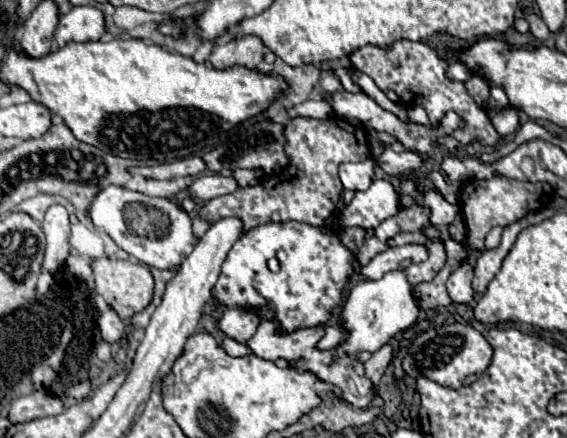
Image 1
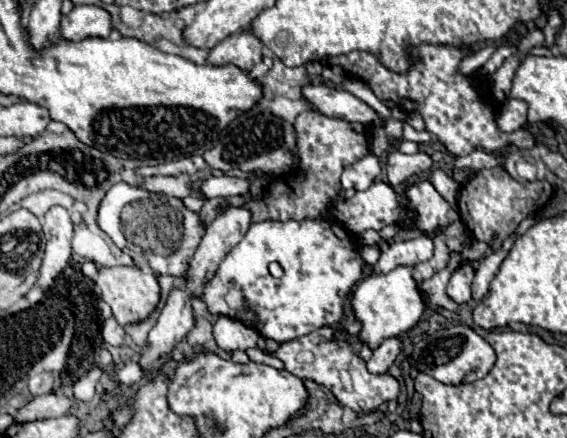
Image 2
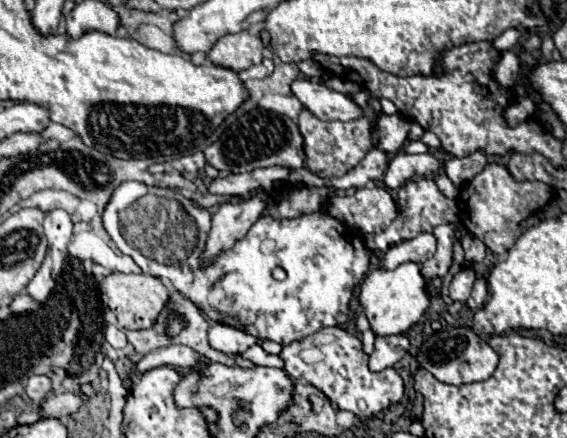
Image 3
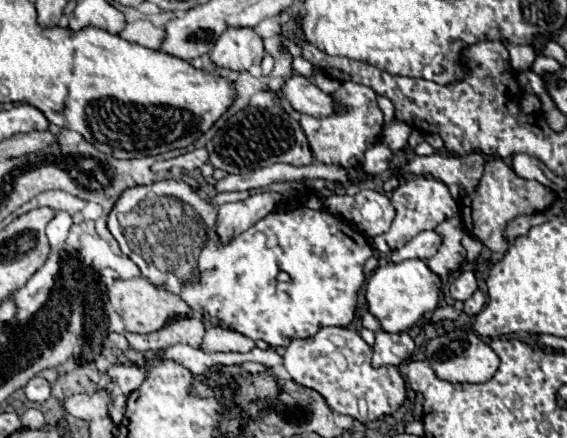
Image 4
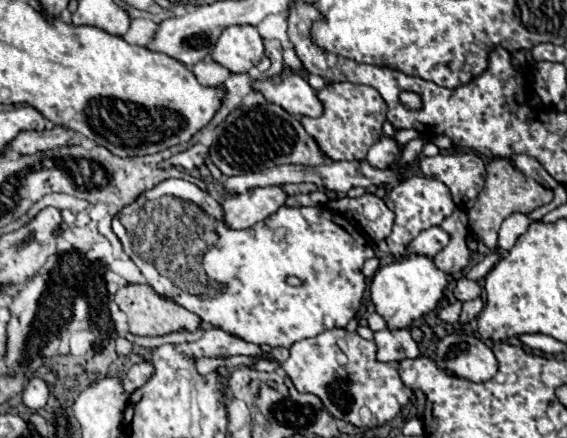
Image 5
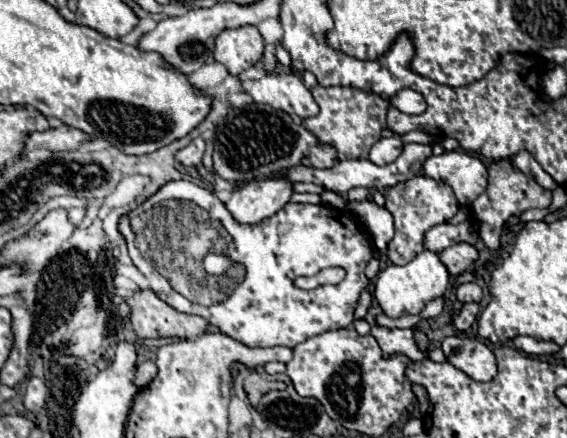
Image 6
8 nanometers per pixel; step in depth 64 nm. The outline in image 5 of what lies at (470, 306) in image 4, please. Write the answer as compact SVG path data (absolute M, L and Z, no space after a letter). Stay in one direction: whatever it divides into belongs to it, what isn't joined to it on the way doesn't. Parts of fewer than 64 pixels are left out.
M470 300L470 302L464 302L462 304L462 314L460 314L460 324L468 324L470 320L474 320L482 310L482 300Z

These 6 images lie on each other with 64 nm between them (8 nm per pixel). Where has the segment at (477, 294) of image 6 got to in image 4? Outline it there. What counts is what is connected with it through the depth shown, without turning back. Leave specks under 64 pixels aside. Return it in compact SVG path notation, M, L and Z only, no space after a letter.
M466 270L462 272L450 286L450 294L454 300L468 300L474 292L478 290L478 284L476 284L476 276L472 270Z

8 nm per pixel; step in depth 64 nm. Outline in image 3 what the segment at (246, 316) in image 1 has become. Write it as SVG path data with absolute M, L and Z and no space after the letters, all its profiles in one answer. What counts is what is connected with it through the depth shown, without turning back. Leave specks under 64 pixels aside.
M214 324L208 330L208 342L214 350L220 350L226 354L240 354L240 352L246 352L248 346L254 346L256 338L226 324Z

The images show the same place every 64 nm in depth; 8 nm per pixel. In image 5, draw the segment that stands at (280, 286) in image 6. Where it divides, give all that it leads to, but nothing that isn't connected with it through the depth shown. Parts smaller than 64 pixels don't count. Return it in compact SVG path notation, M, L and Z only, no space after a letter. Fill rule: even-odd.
M166 180L146 192L140 200L158 200L162 196L174 196L180 200L192 200L200 204L208 216L216 220L218 242L208 250L208 256L202 264L208 270L208 276L222 284L214 298L192 296L172 284L166 276L158 274L152 264L142 260L130 242L128 232L122 234L124 224L116 216L114 232L122 236L124 252L130 254L132 262L140 268L148 284L164 298L176 300L182 308L198 314L204 322L222 328L224 332L248 340L252 344L268 344L272 348L284 346L290 348L294 342L318 336L328 328L346 328L360 308L362 294L366 290L366 278L362 266L368 258L374 258L372 244L358 232L356 226L340 212L332 212L328 206L282 206L278 212L268 216L264 222L258 222L252 228L234 230L224 224L224 210L206 190L198 188L186 180ZM288 276L298 276L304 284L294 288L286 282Z

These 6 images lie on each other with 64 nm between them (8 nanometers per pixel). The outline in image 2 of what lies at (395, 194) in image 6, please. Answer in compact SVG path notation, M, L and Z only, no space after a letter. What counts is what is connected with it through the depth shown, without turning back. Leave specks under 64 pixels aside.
M430 180L408 186L406 200L410 210L414 212L414 230L434 232L436 228L446 228L460 218L456 206L446 202Z

